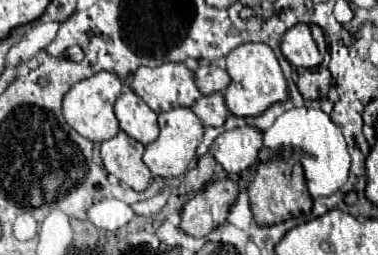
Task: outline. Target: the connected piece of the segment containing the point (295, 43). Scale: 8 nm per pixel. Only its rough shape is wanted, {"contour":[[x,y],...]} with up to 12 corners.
{"contour":[[317,24],[283,34],[281,52],[295,70],[325,60],[327,40]]}

